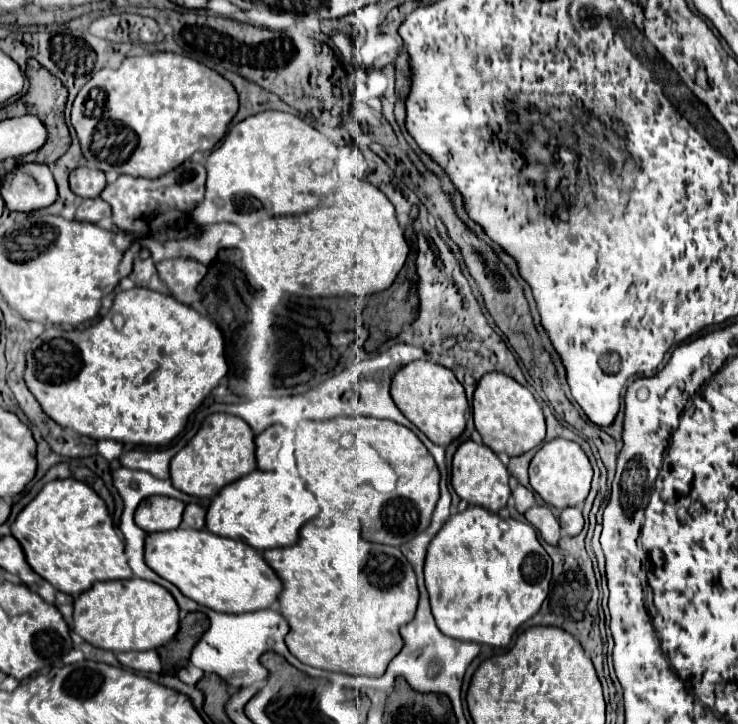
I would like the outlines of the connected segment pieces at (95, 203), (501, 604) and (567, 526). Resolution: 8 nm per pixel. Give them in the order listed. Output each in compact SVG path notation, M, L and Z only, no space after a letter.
M91 198L91 200L81 202L81 206L77 208L77 214L75 214L75 220L99 224L101 220L109 220L109 216L111 216L111 206L107 202L103 202L101 198Z
M469 506L467 510L449 516L427 548L425 588L429 592L431 612L437 628L455 640L505 648L511 642L515 630L539 612L543 600L547 598L549 582L551 558L539 544L535 528L513 518L501 520L497 514L481 506Z
M565 508L559 516L559 524L567 536L577 536L583 530L581 510L579 508Z

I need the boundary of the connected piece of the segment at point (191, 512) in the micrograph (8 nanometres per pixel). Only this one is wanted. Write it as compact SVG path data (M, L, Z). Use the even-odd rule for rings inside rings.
M187 504L183 512L183 524L197 530L205 528L205 508L201 508L199 504Z

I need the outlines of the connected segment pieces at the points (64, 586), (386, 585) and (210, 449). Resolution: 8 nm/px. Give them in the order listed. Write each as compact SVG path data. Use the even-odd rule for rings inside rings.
M75 478L47 482L19 512L11 524L11 534L21 544L31 570L69 596L79 596L99 580L127 580L133 576L105 502Z
M313 518L301 528L299 540L293 546L263 552L265 562L283 582L279 612L291 628L285 644L289 652L307 666L353 676L381 676L391 658L403 646L399 628L411 622L415 616L419 600L415 572L399 548L367 542L361 536L359 524L339 524L339 532L327 530L325 524L327 520Z
M209 414L197 434L175 454L171 460L171 482L177 490L197 496L211 498L225 484L253 472L255 462L255 442L249 424L233 414Z

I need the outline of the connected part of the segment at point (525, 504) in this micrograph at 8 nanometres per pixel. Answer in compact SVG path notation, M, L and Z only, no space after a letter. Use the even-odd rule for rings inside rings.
M521 484L513 490L513 500L515 500L515 508L517 508L521 514L523 514L527 508L531 508L531 506L533 506L533 502L535 502L533 492L531 492L529 488L521 486Z

